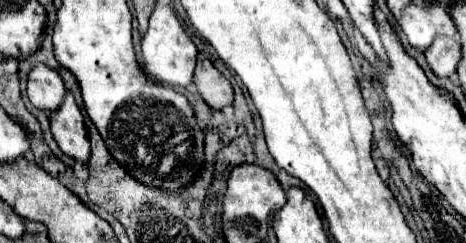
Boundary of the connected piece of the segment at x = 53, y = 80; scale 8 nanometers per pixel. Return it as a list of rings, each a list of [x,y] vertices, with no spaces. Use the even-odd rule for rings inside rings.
[[[39,62],[29,72],[27,96],[31,104],[39,110],[57,110],[65,96],[65,84],[61,74]]]

